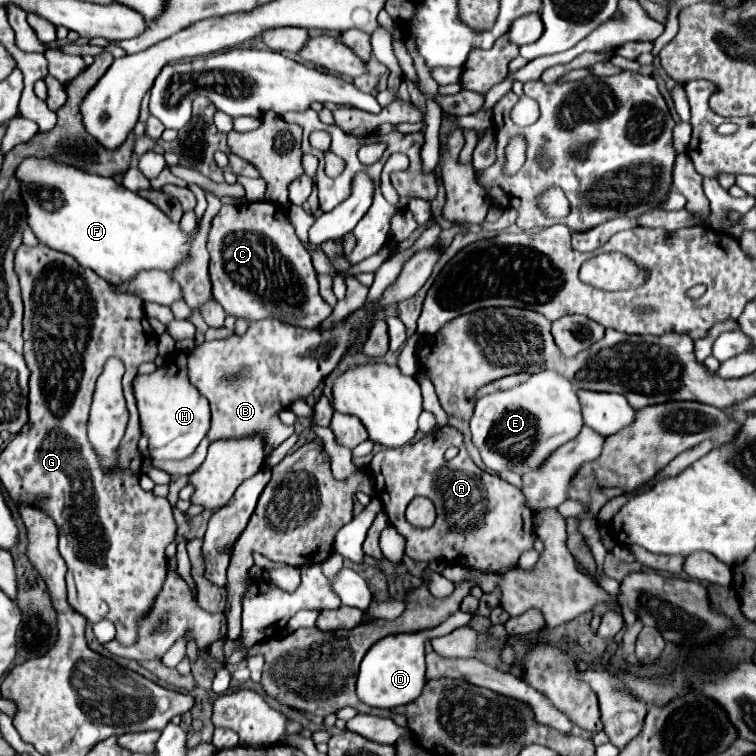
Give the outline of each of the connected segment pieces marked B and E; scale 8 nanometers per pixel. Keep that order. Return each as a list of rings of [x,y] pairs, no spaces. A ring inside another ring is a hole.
[[[360,309],[360,311],[352,313],[342,327],[328,331],[328,333],[320,333],[318,329],[296,329],[296,327],[290,327],[290,325],[284,325],[284,323],[272,321],[272,319],[256,321],[256,323],[250,323],[248,331],[242,337],[230,335],[228,339],[204,341],[202,345],[194,347],[194,351],[188,355],[188,379],[210,403],[210,409],[212,409],[212,425],[208,431],[210,441],[224,439],[224,437],[242,437],[242,435],[260,431],[260,433],[264,433],[264,437],[270,443],[268,451],[278,447],[284,439],[288,439],[294,433],[292,427],[286,427],[280,423],[278,413],[282,409],[288,409],[296,397],[304,399],[306,395],[310,395],[318,387],[318,383],[328,373],[332,373],[336,369],[338,361],[344,357],[344,353],[356,339],[354,323],[364,325],[358,333],[360,343],[366,339],[368,323],[370,323],[372,315],[374,313],[366,315],[366,311]]]
[[[540,371],[540,373],[534,373],[534,375],[530,375],[528,381],[524,381],[524,383],[518,385],[518,387],[512,387],[512,389],[508,389],[508,391],[490,393],[490,395],[482,397],[482,399],[476,403],[476,409],[474,409],[474,421],[470,419],[470,429],[474,431],[474,433],[472,433],[472,441],[474,441],[474,445],[478,447],[478,451],[480,451],[480,455],[482,455],[482,461],[486,463],[486,467],[488,467],[490,471],[514,471],[514,473],[518,473],[518,475],[524,475],[524,473],[528,473],[528,471],[538,471],[538,469],[546,463],[546,459],[548,459],[558,447],[562,447],[564,443],[568,443],[570,439],[574,439],[574,437],[580,433],[582,427],[584,427],[584,421],[582,421],[582,411],[580,411],[580,401],[578,401],[576,389],[572,387],[570,381],[566,381],[564,377],[560,377],[558,373],[552,373],[552,371]]]

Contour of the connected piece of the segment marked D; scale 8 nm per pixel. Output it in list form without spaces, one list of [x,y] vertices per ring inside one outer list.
[[[428,631],[398,633],[398,635],[388,635],[384,641],[372,645],[358,671],[358,681],[356,681],[358,699],[372,707],[392,709],[420,697],[426,685],[426,661],[424,661],[426,639]]]

